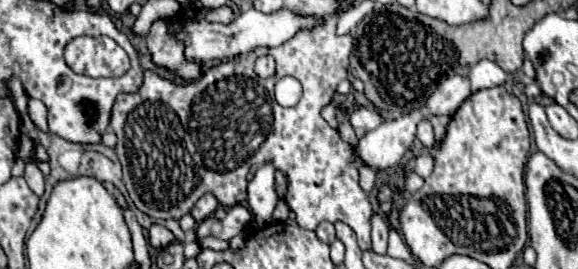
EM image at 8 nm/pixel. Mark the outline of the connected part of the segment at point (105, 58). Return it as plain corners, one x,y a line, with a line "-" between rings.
80,36
74,38
64,52
66,64
78,72
78,74
88,74
94,78
110,78
112,76
112,54
116,54
116,42
112,42
106,36
90,38
90,36

